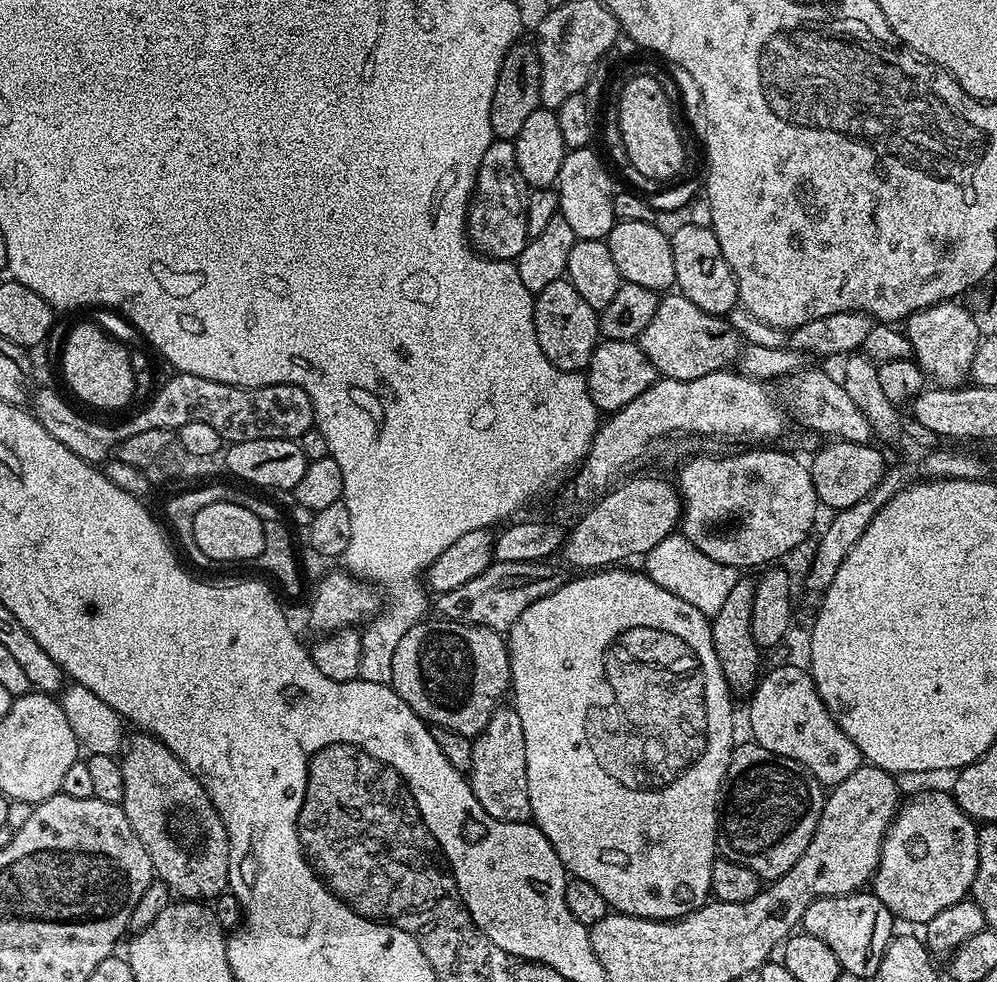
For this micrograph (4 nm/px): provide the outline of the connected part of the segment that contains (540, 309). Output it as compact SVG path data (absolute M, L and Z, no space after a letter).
M567 278L550 282L546 290L535 293L534 299L534 330L538 334L538 346L542 346L542 354L546 354L546 358L550 358L558 370L583 373L601 339L597 309L592 308L590 302L578 294L578 290L574 290Z

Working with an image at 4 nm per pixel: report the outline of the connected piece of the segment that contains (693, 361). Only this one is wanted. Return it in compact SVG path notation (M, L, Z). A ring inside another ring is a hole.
M668 294L661 299L638 343L665 380L693 380L702 378L702 374L725 371L737 363L742 351L740 336L724 316L710 314L679 294Z

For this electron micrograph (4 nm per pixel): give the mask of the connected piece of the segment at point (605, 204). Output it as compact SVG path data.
M591 147L565 151L560 177L554 185L556 193L560 196L558 214L566 218L577 240L604 240L617 221L612 201L612 176L608 173L609 165L604 165L599 154L592 151Z

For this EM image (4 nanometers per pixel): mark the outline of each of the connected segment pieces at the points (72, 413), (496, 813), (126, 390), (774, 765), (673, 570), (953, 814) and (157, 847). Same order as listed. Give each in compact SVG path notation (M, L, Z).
M176 372L153 391L148 404L137 416L129 418L125 424L111 428L100 420L91 420L79 412L79 407L71 408L52 388L40 388L31 393L30 411L36 420L54 438L54 442L62 442L70 454L78 454L87 464L103 465L120 447L121 440L131 440L133 436L142 434L142 430L178 430L186 426L186 422L207 422L218 430L218 434L226 442L254 442L262 438L275 440L299 441L306 430L314 427L312 403L298 386L289 384L271 384L257 388L230 386L226 382L214 382L210 378L198 378L198 374Z
M501 706L490 718L486 730L482 730L479 736L472 742L474 750L474 762L472 768L466 773L466 779L472 785L474 798L482 802L482 810L490 814L490 818L498 818L502 822L514 822L523 824L531 821L530 790L526 790L526 738L522 734L522 718L518 718L515 708Z
M96 323L76 324L69 330L68 337L64 340L60 364L64 367L64 380L68 383L69 390L81 400L81 405L120 408L134 400L136 383L129 349L105 333Z
M755 742L747 743L732 749L730 766L720 793L716 846L723 859L738 862L754 870L761 881L771 882L786 874L786 870L790 870L790 866L794 866L802 854L806 854L806 846L810 846L810 838L814 838L814 830L822 814L826 792L797 760L774 754Z
M673 534L662 538L654 550L650 550L646 557L646 574L662 590L670 590L670 594L678 594L682 602L690 602L694 610L702 610L706 617L714 617L718 610L734 590L734 586L742 579L741 573L734 566L726 566L722 562L714 562L714 558L702 554L694 542L690 542L683 534Z
M947 791L924 792L912 801L901 803L892 820L884 845L880 848L880 861L876 863L876 874L870 881L874 895L892 911L893 917L909 920L912 924L926 926L934 914L960 903L972 891L972 883L978 874L977 825L956 804Z
M137 731L129 735L126 747L119 757L122 770L122 805L126 818L138 834L146 854L150 854L152 871L177 897L188 902L212 902L228 888L228 863L230 862L230 842L226 826L210 798L210 794L198 782L190 770L158 738L147 732Z

